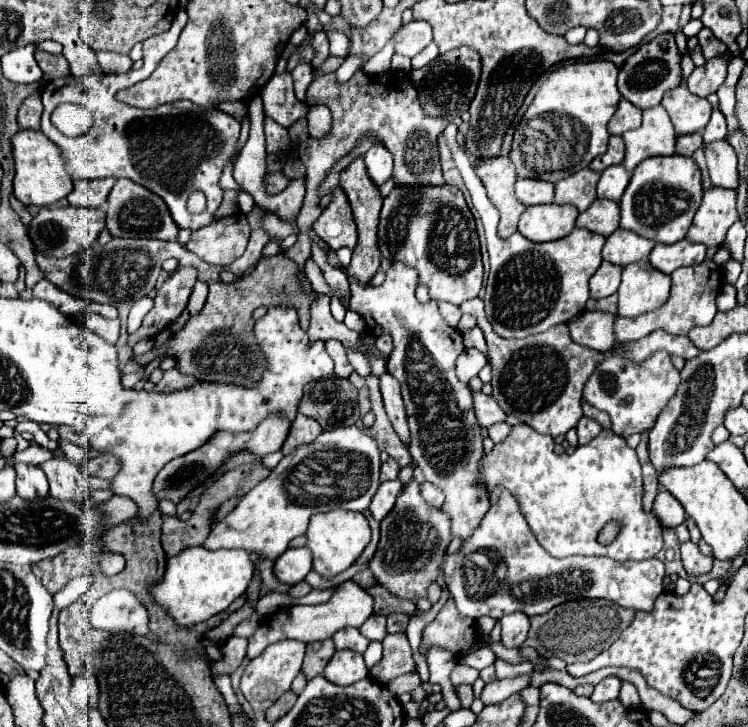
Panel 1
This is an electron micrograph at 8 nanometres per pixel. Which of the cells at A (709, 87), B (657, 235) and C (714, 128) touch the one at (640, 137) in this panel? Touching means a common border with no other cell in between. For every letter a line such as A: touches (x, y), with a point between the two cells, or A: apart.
A: apart
B: touches (652, 156)
C: apart

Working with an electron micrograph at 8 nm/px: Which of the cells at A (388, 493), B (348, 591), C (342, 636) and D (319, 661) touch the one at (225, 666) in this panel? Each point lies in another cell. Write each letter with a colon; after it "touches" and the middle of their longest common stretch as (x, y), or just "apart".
A: apart
B: touches (246, 647)
C: apart
D: apart

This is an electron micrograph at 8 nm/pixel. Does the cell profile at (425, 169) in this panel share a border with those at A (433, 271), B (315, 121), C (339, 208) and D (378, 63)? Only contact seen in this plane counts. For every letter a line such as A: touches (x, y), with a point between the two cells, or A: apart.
A: touches (420, 184)
B: touches (331, 122)
C: touches (317, 218)
D: touches (375, 74)

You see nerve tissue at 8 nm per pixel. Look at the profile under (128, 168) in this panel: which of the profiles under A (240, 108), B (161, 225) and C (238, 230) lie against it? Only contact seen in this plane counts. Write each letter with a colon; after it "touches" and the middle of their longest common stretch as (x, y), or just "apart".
A: touches (228, 114)
B: touches (156, 194)
C: touches (204, 226)

